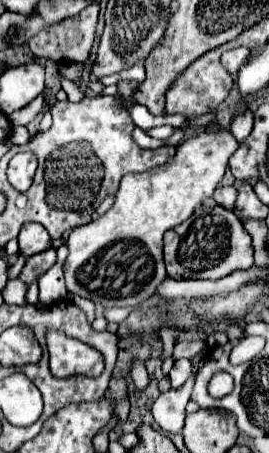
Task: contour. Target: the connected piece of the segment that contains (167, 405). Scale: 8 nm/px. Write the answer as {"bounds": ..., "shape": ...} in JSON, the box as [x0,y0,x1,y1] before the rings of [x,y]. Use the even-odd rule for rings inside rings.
{"bounds":[152,350,207,433],"shape":[[[203,350],[192,359],[193,372],[191,377],[178,389],[168,389],[166,393],[162,393],[154,405],[152,405],[152,415],[156,419],[156,423],[170,433],[178,433],[184,427],[184,419],[186,419],[186,405],[190,401],[192,395],[192,387],[194,387],[195,376],[198,370],[203,366],[207,358],[207,350]]]}

